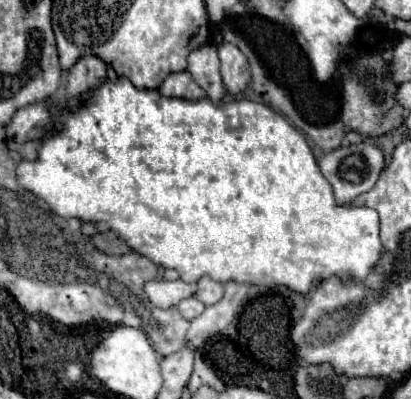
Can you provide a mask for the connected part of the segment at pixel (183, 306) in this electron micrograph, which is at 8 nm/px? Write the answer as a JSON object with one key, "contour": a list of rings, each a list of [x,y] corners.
{"contour":[[[190,297],[190,299],[184,299],[178,303],[178,311],[182,313],[182,317],[186,317],[190,321],[204,311],[204,303],[200,303],[196,297]]]}

